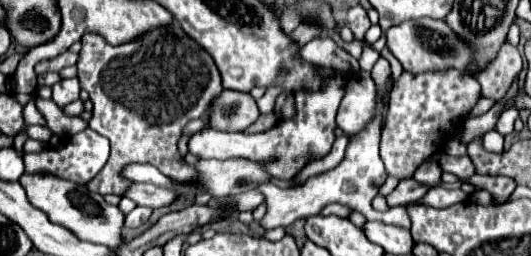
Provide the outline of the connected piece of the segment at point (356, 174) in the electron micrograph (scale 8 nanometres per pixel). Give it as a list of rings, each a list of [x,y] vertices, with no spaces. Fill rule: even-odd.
[[[379,99],[379,107],[377,107],[377,117],[373,119],[371,125],[367,125],[365,131],[357,133],[347,147],[345,159],[331,171],[321,173],[317,177],[311,177],[305,181],[305,185],[295,187],[295,189],[279,189],[273,183],[263,183],[257,189],[267,197],[267,213],[265,217],[259,221],[259,225],[269,231],[275,227],[289,227],[293,221],[297,219],[307,219],[311,215],[317,215],[323,205],[327,203],[343,203],[351,209],[361,211],[369,221],[381,221],[381,213],[375,211],[369,205],[367,199],[367,191],[363,193],[363,187],[367,187],[367,175],[373,175],[377,171],[385,171],[385,165],[381,161],[379,155],[379,135],[381,135],[381,113],[383,113],[383,103]],[[355,189],[355,191],[353,191]]]

